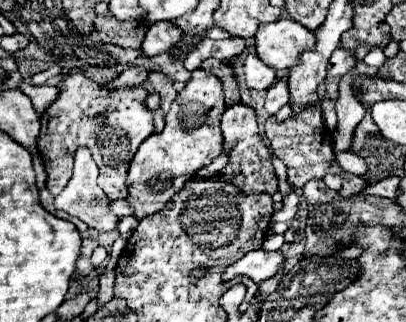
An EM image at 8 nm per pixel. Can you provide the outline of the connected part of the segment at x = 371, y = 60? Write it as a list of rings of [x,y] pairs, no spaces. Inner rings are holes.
[[[381,47],[372,48],[368,54],[364,58],[364,62],[370,66],[380,67],[385,63],[386,56],[384,55],[384,51]]]

